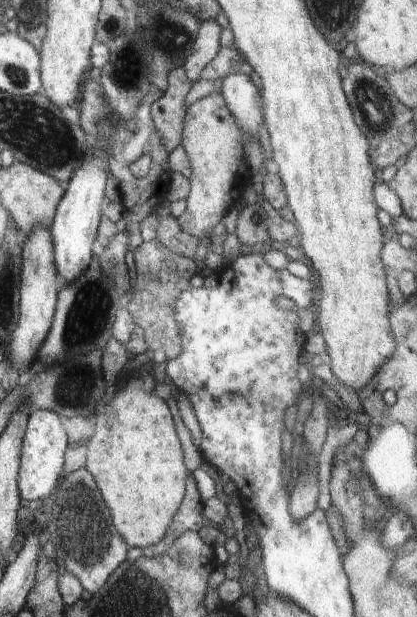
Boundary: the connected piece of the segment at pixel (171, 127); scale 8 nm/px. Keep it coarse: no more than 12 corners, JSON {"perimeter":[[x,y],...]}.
{"perimeter":[[181,66],[150,115],[169,155],[182,143],[193,82]]}

